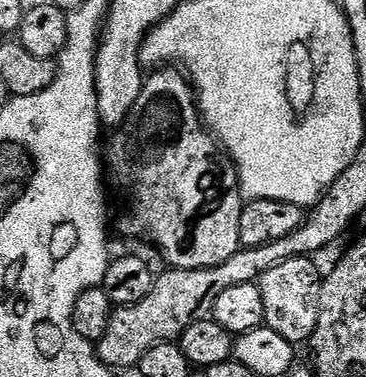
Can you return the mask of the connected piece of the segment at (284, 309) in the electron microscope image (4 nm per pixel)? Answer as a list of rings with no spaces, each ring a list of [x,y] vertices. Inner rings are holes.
[[[296,256],[287,262],[279,262],[279,266],[271,266],[271,270],[267,270],[267,274],[263,274],[259,281],[263,294],[264,327],[275,330],[275,334],[283,334],[283,338],[295,346],[308,345],[319,322],[323,272],[313,262],[308,256]]]

